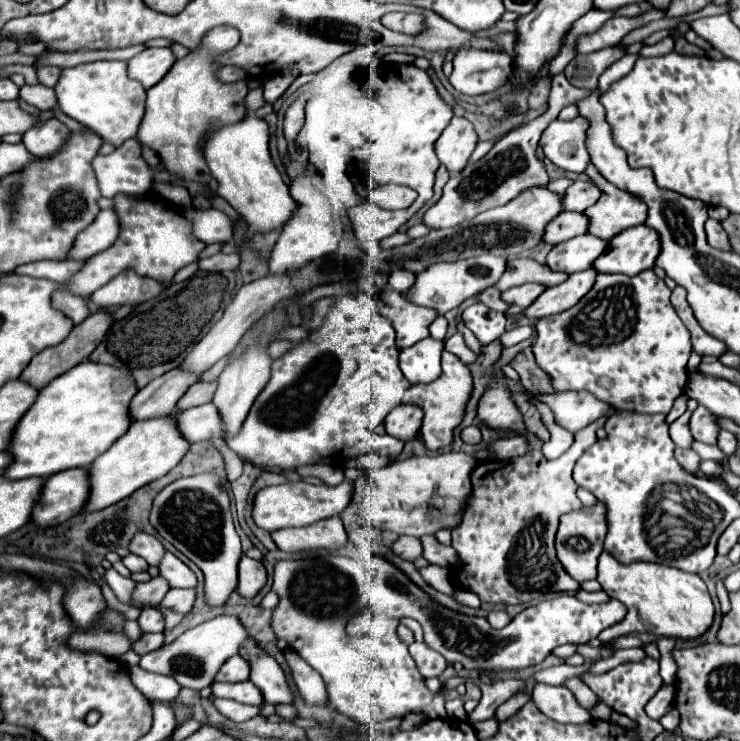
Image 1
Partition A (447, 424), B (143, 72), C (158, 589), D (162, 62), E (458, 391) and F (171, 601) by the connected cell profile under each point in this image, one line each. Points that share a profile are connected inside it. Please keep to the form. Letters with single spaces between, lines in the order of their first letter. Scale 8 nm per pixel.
A E
B D
C
F

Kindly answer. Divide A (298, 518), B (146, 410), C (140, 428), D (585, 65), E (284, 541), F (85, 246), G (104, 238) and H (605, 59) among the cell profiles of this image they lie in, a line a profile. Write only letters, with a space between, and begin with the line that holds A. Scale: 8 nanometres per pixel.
A
B
C
D H
E
F G

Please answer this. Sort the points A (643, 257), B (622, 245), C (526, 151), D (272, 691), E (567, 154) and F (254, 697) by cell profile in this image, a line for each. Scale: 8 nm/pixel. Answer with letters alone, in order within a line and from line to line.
A B
C
D
E
F

